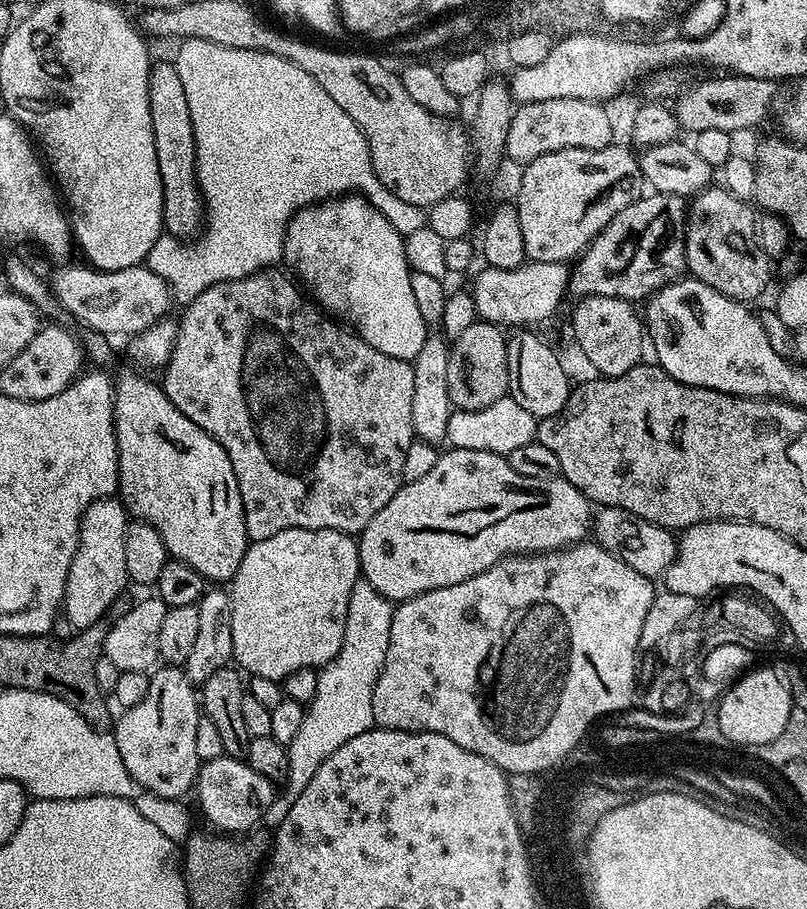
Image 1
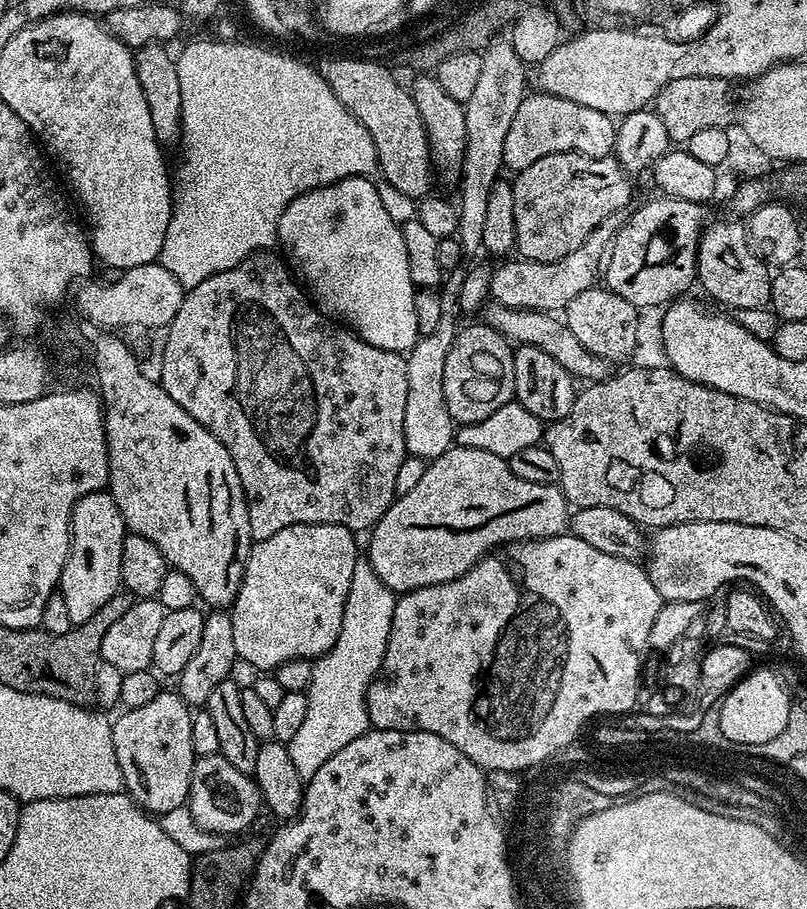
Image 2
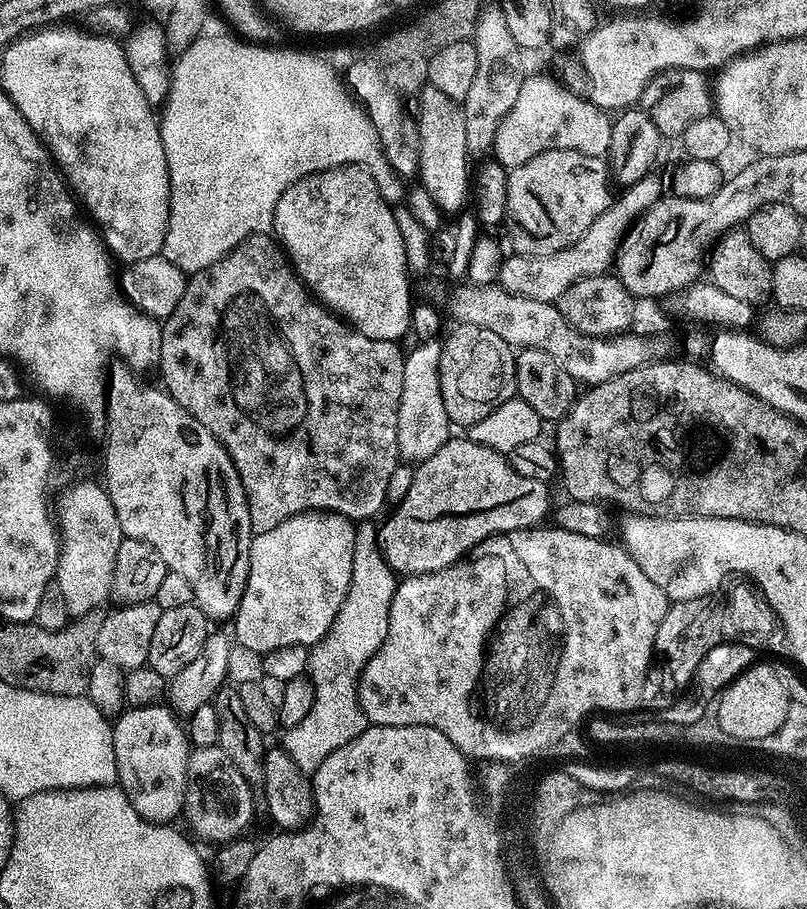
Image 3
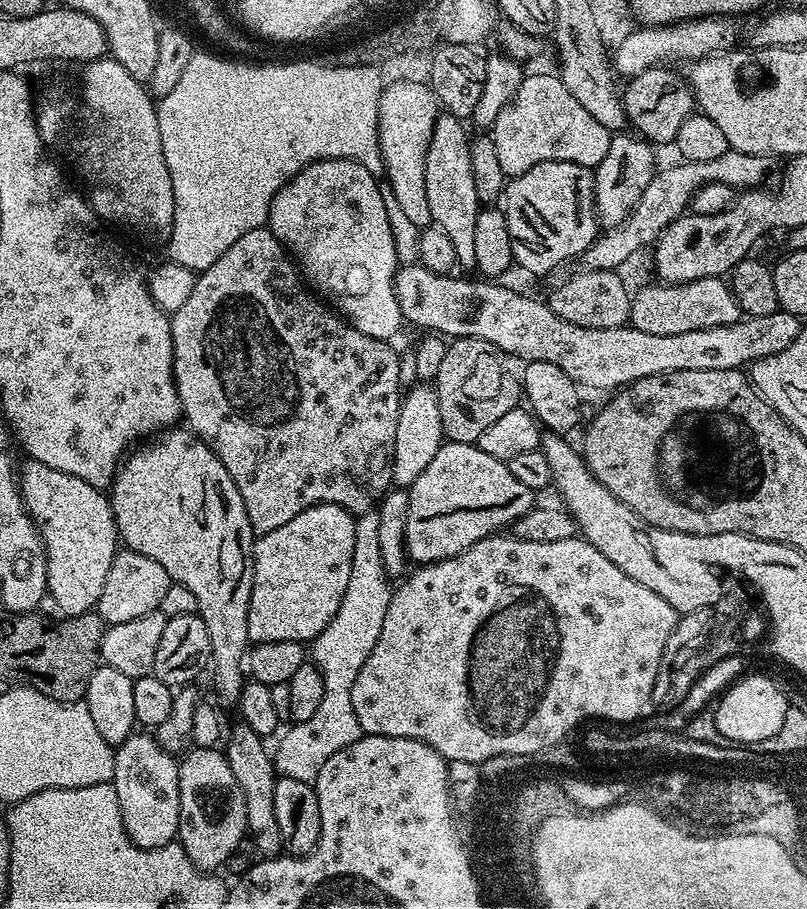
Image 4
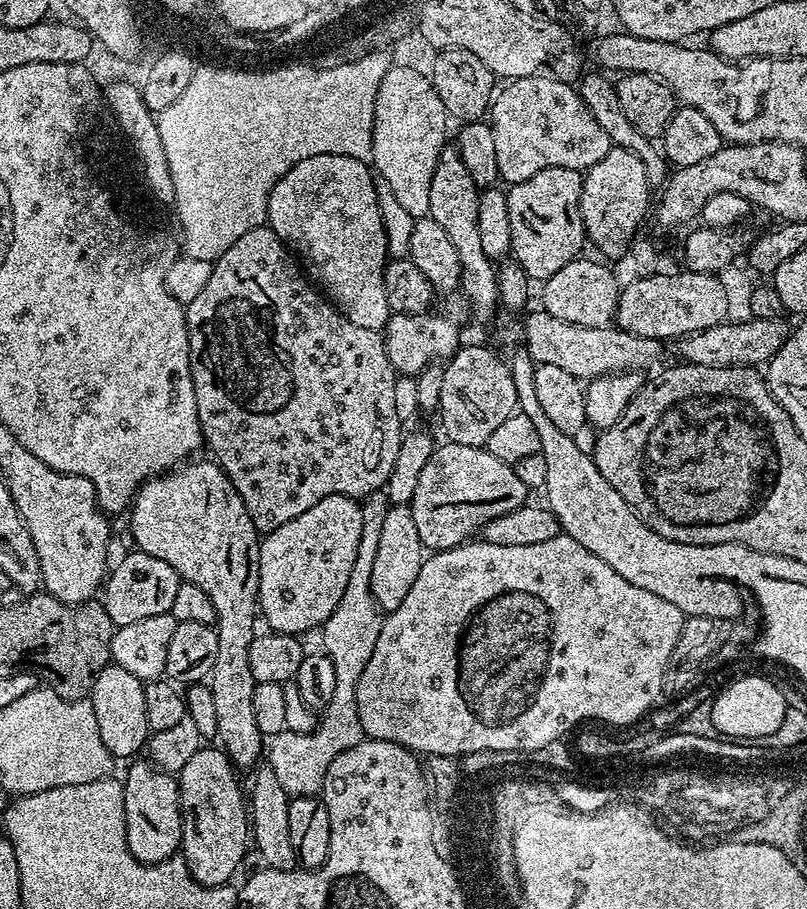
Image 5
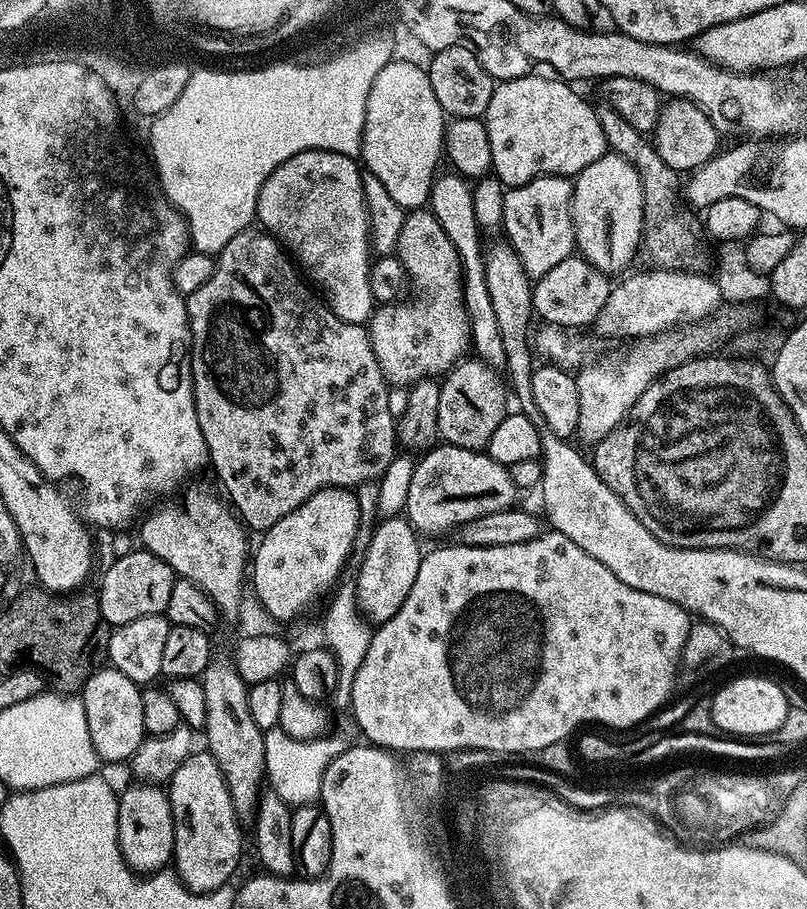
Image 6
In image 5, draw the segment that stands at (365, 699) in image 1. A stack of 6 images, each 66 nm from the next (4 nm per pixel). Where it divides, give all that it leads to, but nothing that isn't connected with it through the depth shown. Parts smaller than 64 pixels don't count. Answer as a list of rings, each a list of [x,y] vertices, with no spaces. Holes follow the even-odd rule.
[[[362,526],[354,566],[348,575],[348,585],[338,606],[322,626],[322,633],[324,632],[322,652],[334,664],[334,678],[336,679],[332,699],[323,709],[324,717],[319,717],[318,723],[310,732],[301,734],[280,730],[276,733],[273,731],[267,737],[267,767],[272,769],[274,778],[278,778],[278,782],[289,797],[316,796],[324,787],[324,771],[335,756],[365,739],[364,727],[356,713],[354,697],[358,678],[374,650],[374,642],[378,642],[380,633],[378,616],[376,620],[378,609],[370,590],[370,570],[374,562],[374,550],[378,546],[379,533],[380,530],[366,530],[366,526]]]

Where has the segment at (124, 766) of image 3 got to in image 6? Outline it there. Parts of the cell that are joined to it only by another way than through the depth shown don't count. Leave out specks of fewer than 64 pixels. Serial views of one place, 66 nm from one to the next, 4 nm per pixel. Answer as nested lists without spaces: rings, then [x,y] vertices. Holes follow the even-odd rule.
[[[136,786],[120,792],[118,799],[118,846],[128,867],[136,874],[165,871],[173,863],[174,824],[167,791],[160,786]]]

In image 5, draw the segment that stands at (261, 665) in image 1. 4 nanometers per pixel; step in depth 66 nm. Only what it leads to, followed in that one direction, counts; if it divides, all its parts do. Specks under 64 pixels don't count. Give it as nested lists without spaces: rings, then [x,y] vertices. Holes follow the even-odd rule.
[[[323,496],[318,502],[314,502],[314,506],[310,506],[302,514],[298,514],[298,518],[294,518],[290,522],[286,522],[282,526],[278,526],[272,532],[267,533],[263,537],[264,540],[259,541],[258,551],[254,556],[254,596],[260,599],[260,612],[264,615],[267,626],[273,632],[282,632],[285,634],[301,634],[300,632],[308,632],[311,628],[319,629],[330,618],[330,614],[338,606],[338,602],[342,598],[342,594],[348,585],[348,575],[354,566],[354,558],[358,550],[358,542],[362,532],[362,514],[360,513],[361,505],[357,503],[351,496]]]

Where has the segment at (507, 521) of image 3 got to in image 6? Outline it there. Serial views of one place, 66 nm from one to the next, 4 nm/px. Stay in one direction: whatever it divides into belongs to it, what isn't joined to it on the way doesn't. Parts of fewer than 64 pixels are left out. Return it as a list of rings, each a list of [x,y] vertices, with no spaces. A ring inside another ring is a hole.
[[[440,442],[420,457],[421,460],[415,461],[405,502],[407,519],[417,529],[446,532],[462,522],[470,522],[470,518],[502,512],[513,505],[512,498],[518,494],[514,482],[510,482],[507,467],[491,460],[483,451],[475,452]]]

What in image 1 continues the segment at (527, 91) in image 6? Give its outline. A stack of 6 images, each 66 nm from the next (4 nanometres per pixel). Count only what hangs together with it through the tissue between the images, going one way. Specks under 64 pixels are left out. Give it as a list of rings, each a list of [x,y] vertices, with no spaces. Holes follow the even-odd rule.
[[[550,98],[546,102],[519,105],[509,122],[508,137],[505,140],[506,156],[525,165],[554,150],[604,148],[614,140],[612,120],[604,108],[607,107],[603,103],[582,98]]]

